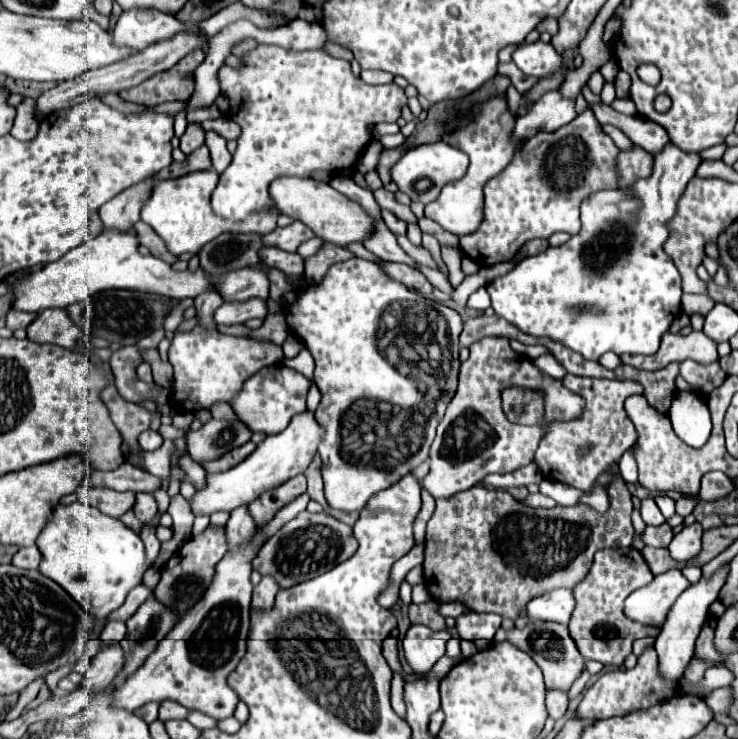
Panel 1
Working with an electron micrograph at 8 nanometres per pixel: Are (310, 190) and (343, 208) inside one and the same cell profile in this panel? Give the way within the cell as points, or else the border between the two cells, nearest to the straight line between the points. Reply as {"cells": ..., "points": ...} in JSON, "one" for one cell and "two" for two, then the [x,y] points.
{"cells":"one","points":[[326,199]]}

